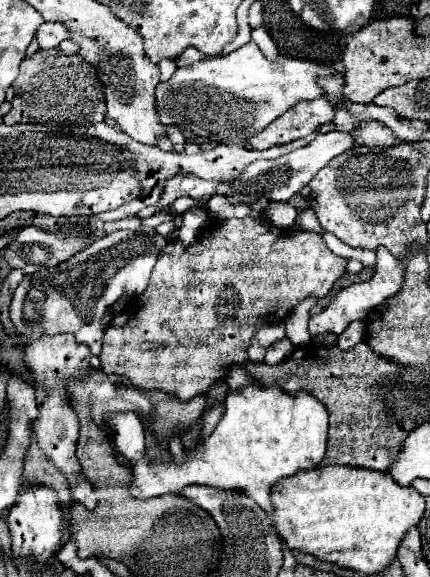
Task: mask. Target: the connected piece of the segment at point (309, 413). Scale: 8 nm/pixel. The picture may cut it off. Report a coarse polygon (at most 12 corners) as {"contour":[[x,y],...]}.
{"contour":[[227,391],[187,459],[151,461],[135,413],[109,413],[139,499],[207,485],[271,513],[273,483],[325,455],[309,393]]}

